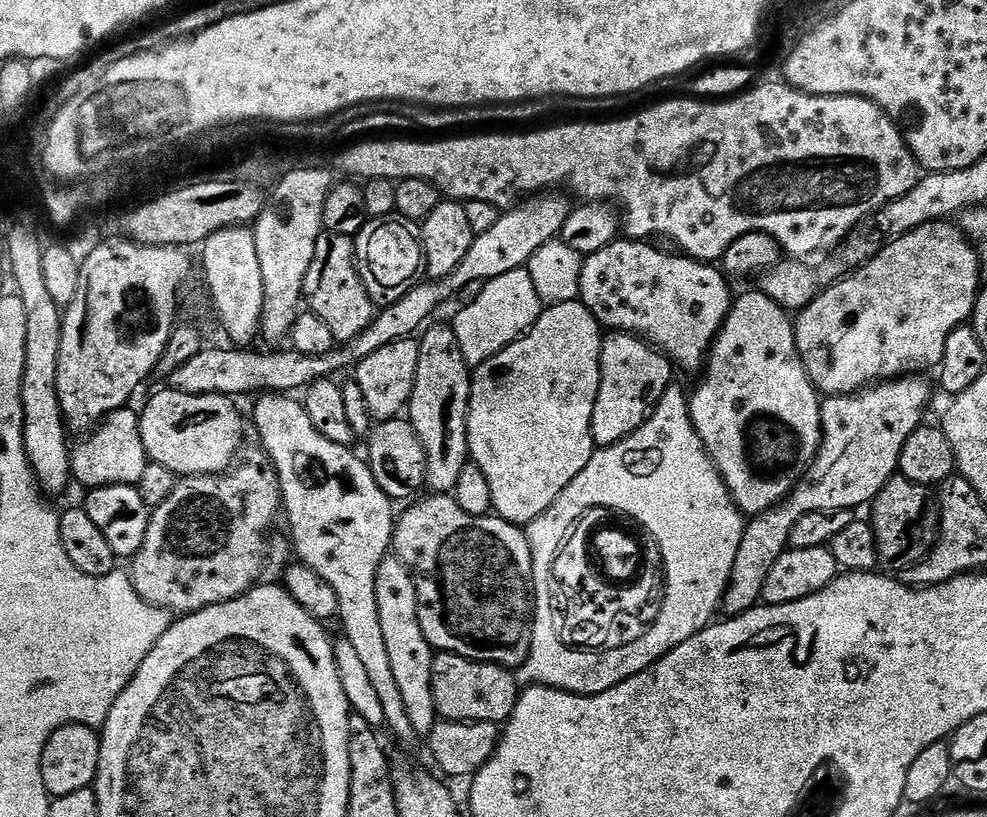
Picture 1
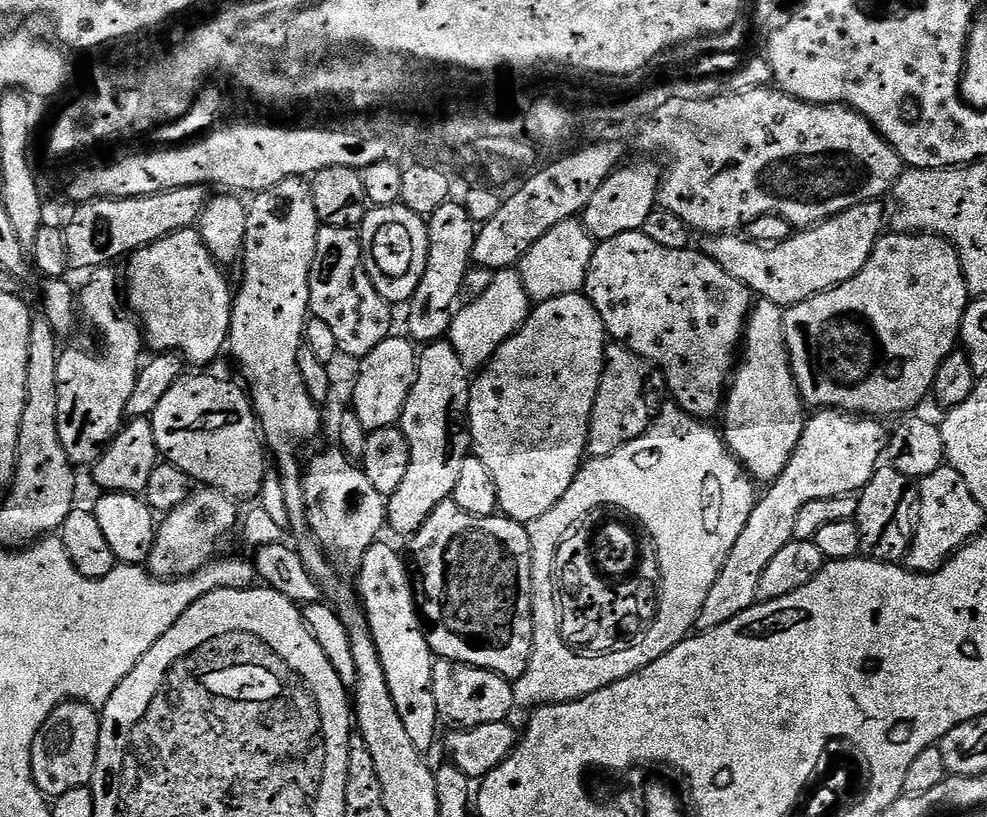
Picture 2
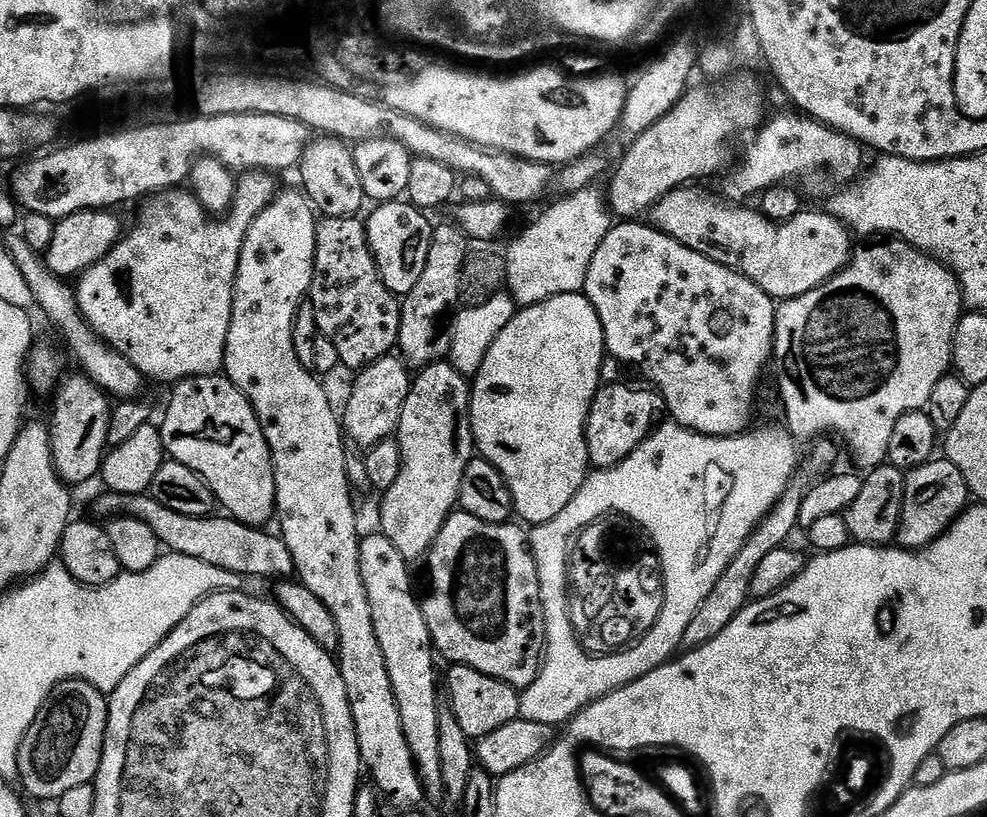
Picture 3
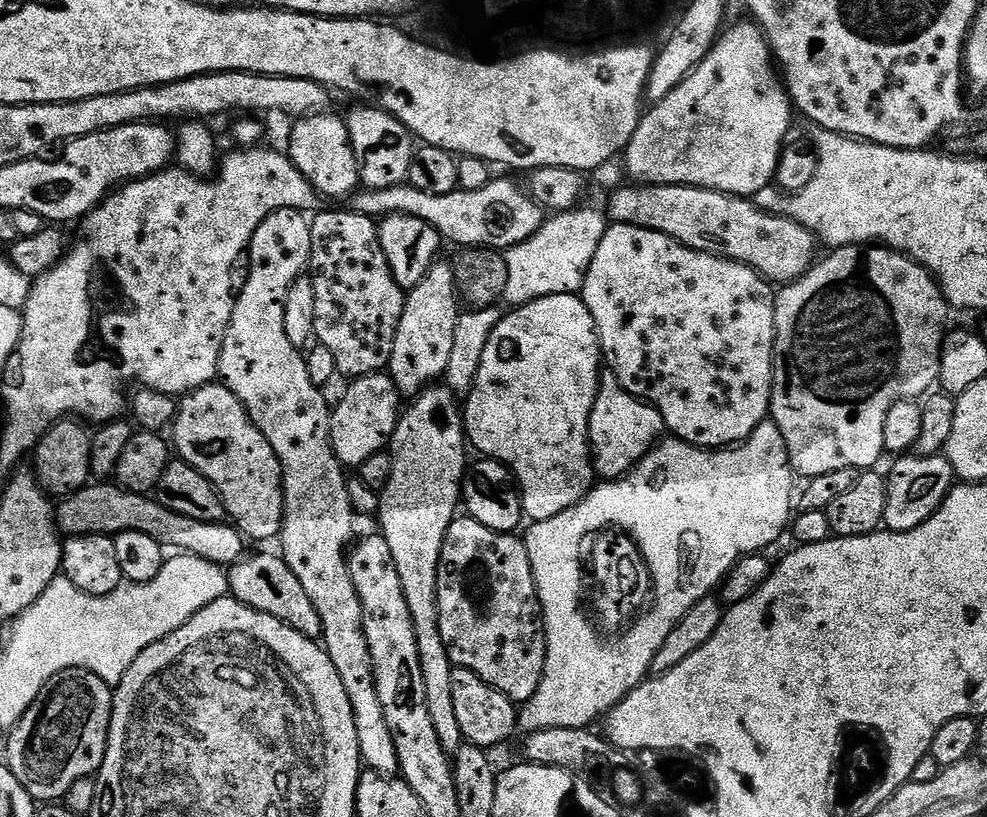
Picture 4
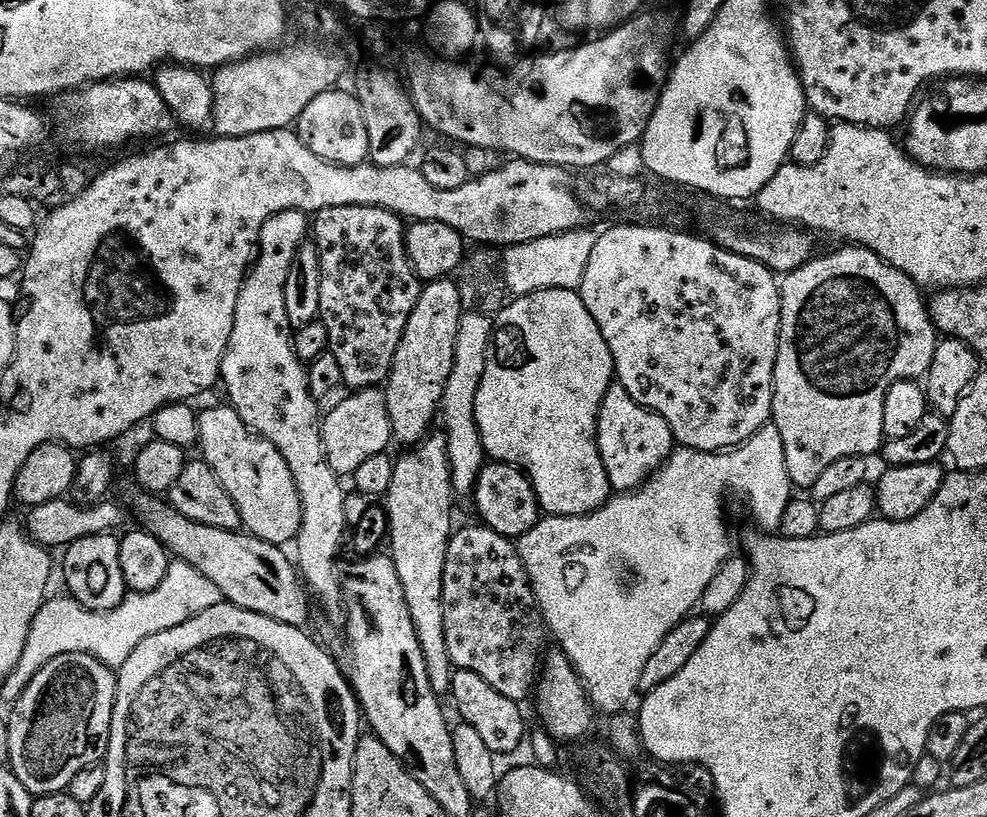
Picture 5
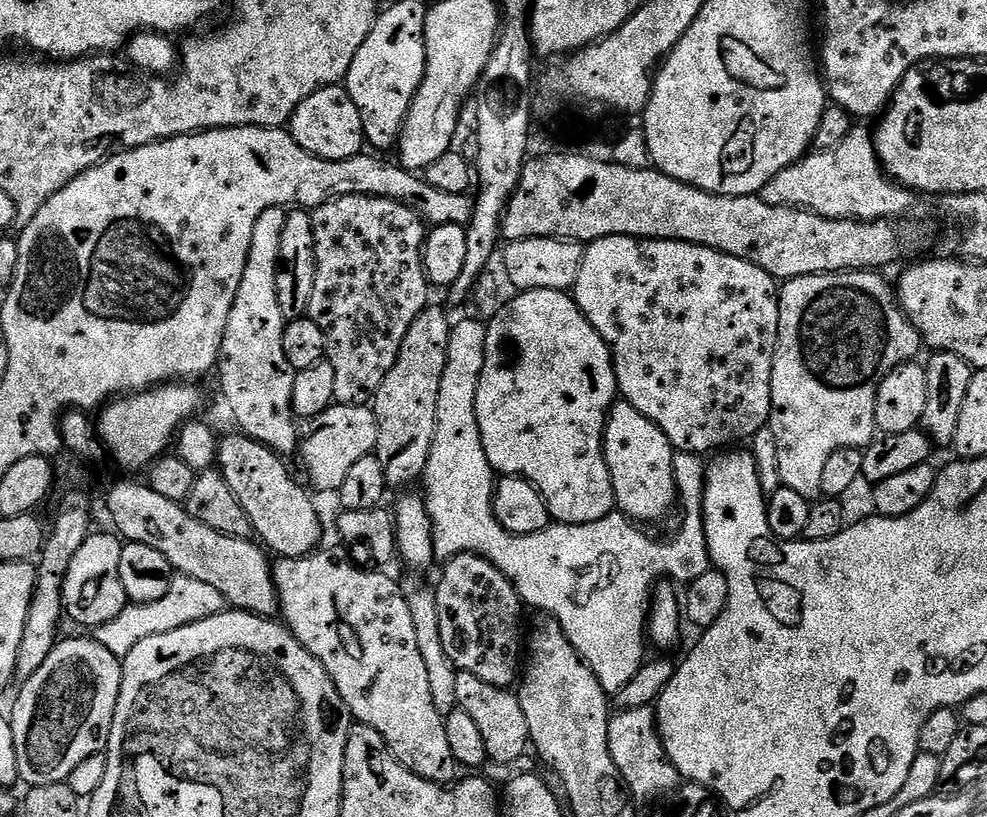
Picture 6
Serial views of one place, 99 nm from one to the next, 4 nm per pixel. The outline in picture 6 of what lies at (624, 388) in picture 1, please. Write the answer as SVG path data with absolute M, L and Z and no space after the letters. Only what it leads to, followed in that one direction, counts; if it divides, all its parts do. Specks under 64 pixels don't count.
M627 402L612 405L612 410L608 413L608 423L604 425L604 457L610 470L610 482L614 486L616 508L629 520L649 526L648 524L666 519L671 514L672 507L677 507L676 452L664 431L650 418L646 418L642 410Z

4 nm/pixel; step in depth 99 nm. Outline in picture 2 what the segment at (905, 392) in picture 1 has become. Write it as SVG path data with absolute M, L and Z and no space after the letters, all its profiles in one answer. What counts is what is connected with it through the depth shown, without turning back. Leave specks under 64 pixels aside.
M835 408L816 410L807 417L804 433L782 474L771 481L768 493L761 495L756 501L750 518L746 518L746 526L742 526L742 534L738 534L738 542L734 542L734 550L730 550L730 558L726 558L726 566L722 566L722 574L718 574L718 582L706 596L706 606L702 606L702 614L698 618L696 628L707 630L717 628L730 622L738 614L757 603L758 582L762 582L762 570L770 566L774 554L782 550L793 540L794 521L798 518L798 510L806 506L806 502L818 502L818 498L838 498L858 494L874 478L877 468L881 467L882 457L888 447L889 429L883 428L881 421L859 414L841 412Z

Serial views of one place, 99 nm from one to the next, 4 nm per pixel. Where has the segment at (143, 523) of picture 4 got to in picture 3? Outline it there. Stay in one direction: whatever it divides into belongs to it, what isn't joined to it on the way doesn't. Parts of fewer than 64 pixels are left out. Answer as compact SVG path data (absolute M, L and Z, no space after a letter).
M105 491L103 495L96 500L98 515L115 518L123 513L134 520L146 522L146 526L158 534L161 545L169 553L177 552L186 558L198 558L202 562L210 562L210 566L218 566L218 570L230 570L245 578L257 576L260 580L284 582L295 573L294 558L279 534L272 533L271 536L268 530L251 528L249 524L238 522L227 514L190 518L162 506L162 502L158 502L151 494L119 496L116 492Z

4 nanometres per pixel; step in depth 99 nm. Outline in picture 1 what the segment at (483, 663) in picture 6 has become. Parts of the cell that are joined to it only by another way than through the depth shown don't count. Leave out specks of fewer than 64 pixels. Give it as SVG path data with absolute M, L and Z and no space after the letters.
M428 494L425 500L417 499L409 503L404 513L399 513L392 529L391 551L398 559L412 571L414 578L414 590L418 598L418 622L422 626L422 634L432 645L433 649L442 652L453 652L462 658L471 660L481 660L491 664L502 664L506 668L513 670L524 663L525 658L530 654L532 645L532 633L534 631L534 573L532 571L532 551L528 545L528 533L521 525L512 524L509 520L504 520L501 516L489 514L486 516L475 516L466 514L462 506L448 494Z

